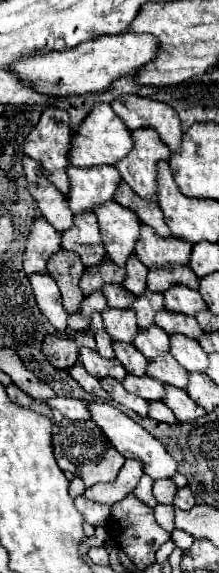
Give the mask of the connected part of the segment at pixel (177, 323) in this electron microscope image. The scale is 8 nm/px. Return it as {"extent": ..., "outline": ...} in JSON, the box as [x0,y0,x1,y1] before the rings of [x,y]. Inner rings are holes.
{"extent":[154,311,202,339],"outline":[[[158,311],[158,315],[154,317],[154,323],[158,327],[162,327],[168,335],[180,333],[192,339],[198,339],[198,335],[202,333],[202,327],[198,327],[198,321],[190,315],[174,315],[174,311]]]}

